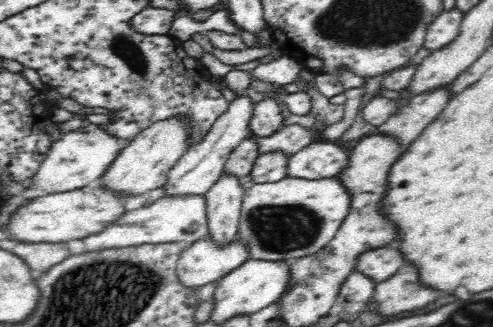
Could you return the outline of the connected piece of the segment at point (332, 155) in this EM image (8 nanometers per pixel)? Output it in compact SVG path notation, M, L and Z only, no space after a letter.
M317 140L292 155L288 174L304 178L340 176L352 160L352 149L340 140Z

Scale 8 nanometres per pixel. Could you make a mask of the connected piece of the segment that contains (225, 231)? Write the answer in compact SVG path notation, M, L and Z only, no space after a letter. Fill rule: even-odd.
M225 170L205 192L209 234L216 240L227 242L237 236L245 190L242 178Z

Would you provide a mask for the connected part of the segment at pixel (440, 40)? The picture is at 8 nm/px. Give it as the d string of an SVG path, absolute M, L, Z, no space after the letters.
M456 6L449 11L442 11L429 26L424 47L435 51L450 44L459 35L464 16L465 13Z

